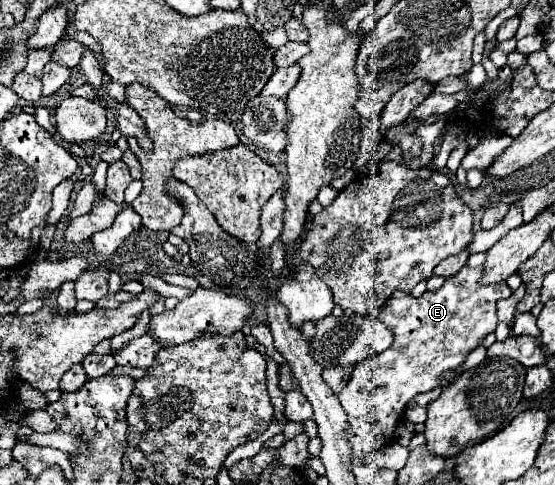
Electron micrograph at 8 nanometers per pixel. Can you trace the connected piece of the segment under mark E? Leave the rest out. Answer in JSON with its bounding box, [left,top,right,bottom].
[338,266,512,466]

